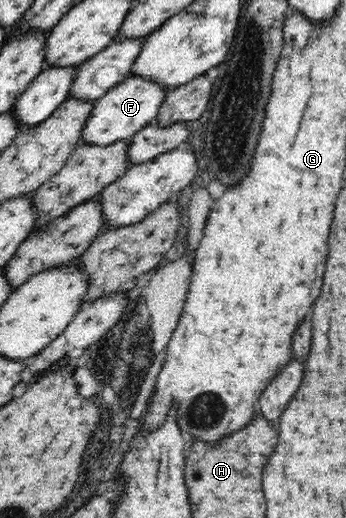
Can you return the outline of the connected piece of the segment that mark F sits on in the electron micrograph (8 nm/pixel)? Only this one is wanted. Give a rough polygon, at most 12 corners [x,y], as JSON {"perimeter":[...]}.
{"perimeter":[[132,74],[96,100],[80,143],[130,139],[169,89]]}

